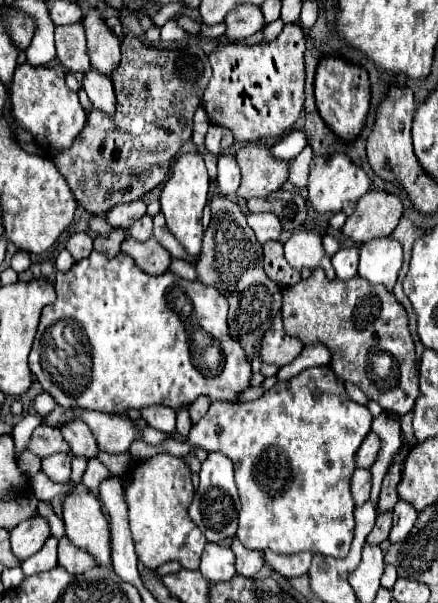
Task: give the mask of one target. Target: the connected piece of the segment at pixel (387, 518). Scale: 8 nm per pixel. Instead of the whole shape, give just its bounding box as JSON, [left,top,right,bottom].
[367,510,393,544]

